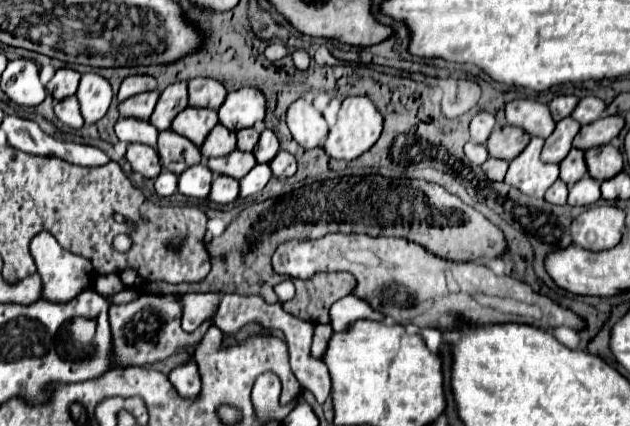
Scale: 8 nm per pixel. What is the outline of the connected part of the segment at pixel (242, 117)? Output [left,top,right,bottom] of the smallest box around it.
[218,88,266,132]

